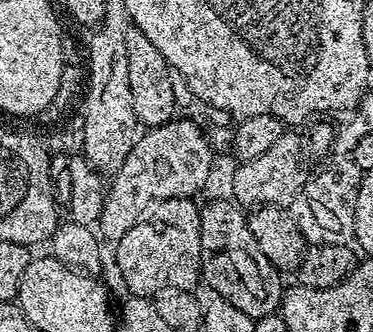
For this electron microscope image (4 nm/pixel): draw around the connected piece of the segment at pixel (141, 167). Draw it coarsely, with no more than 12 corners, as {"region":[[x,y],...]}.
{"region":[[178,116],[109,179],[97,233],[118,243],[158,203],[194,198],[210,142]]}

